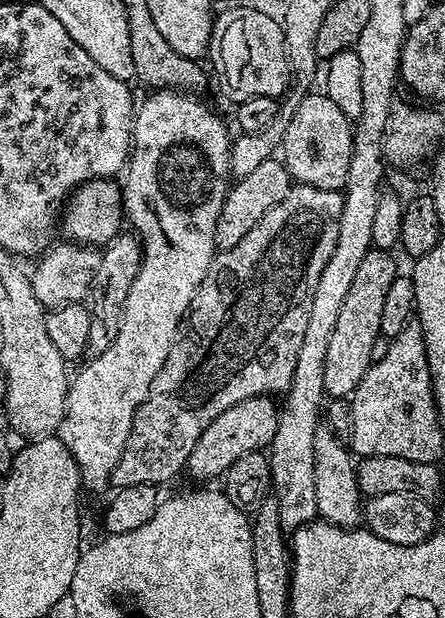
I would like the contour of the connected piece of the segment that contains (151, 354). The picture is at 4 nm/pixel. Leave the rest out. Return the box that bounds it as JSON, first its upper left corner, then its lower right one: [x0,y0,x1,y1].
[63,89,231,493]

